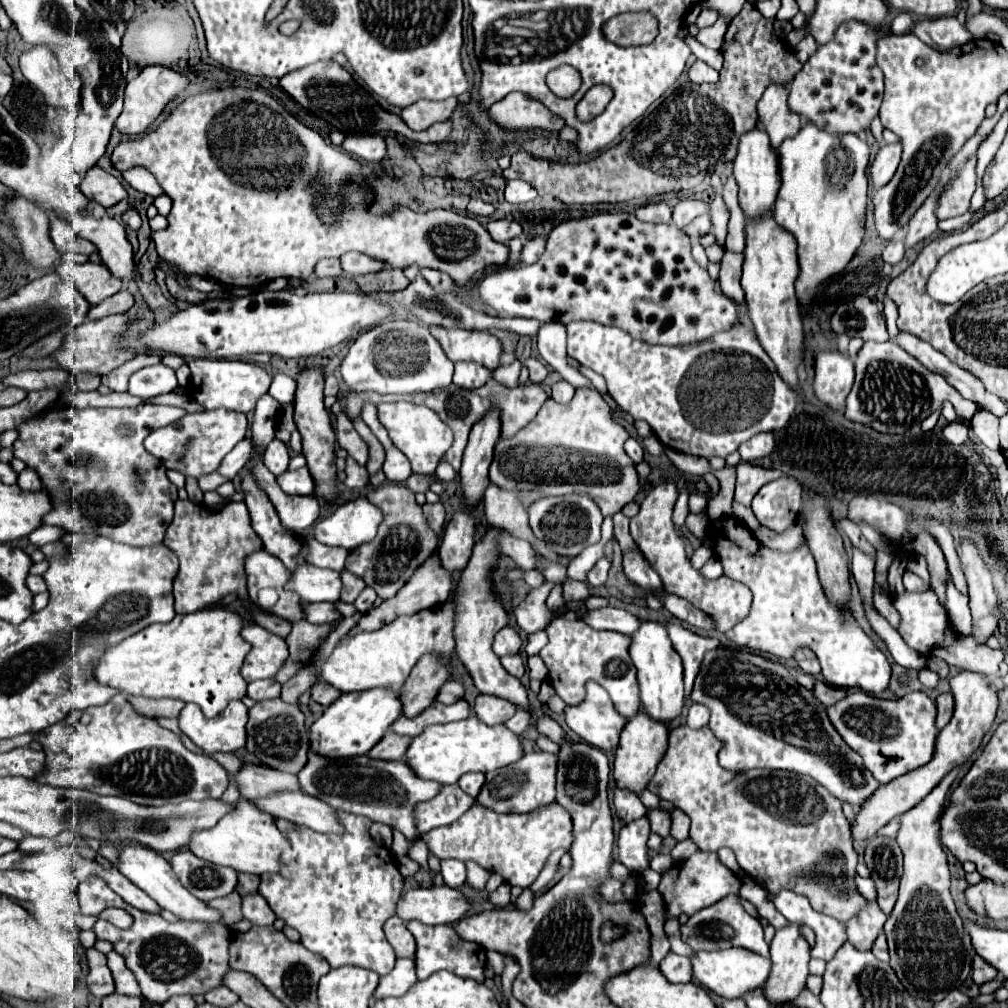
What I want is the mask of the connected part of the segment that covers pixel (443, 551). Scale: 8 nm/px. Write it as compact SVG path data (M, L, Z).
M460 511L444 529L442 543L438 547L440 565L450 571L462 571L472 555L474 547L474 519L468 511Z

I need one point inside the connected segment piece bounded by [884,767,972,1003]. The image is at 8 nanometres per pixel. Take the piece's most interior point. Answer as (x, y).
(930, 950)

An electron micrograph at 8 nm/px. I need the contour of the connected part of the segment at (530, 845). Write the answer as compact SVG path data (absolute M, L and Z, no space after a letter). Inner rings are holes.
M556 801L530 813L496 813L474 803L456 823L432 829L422 839L438 859L476 861L486 871L504 877L508 885L520 887L530 887L536 881L554 849L562 847L568 851L574 843L572 819Z

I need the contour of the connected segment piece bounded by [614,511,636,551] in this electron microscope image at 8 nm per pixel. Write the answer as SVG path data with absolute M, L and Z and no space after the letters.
M620 511L614 515L614 537L618 539L622 551L628 551L628 547L636 547L634 541L632 541L632 537L630 537L628 523L630 523L630 519L624 517Z

